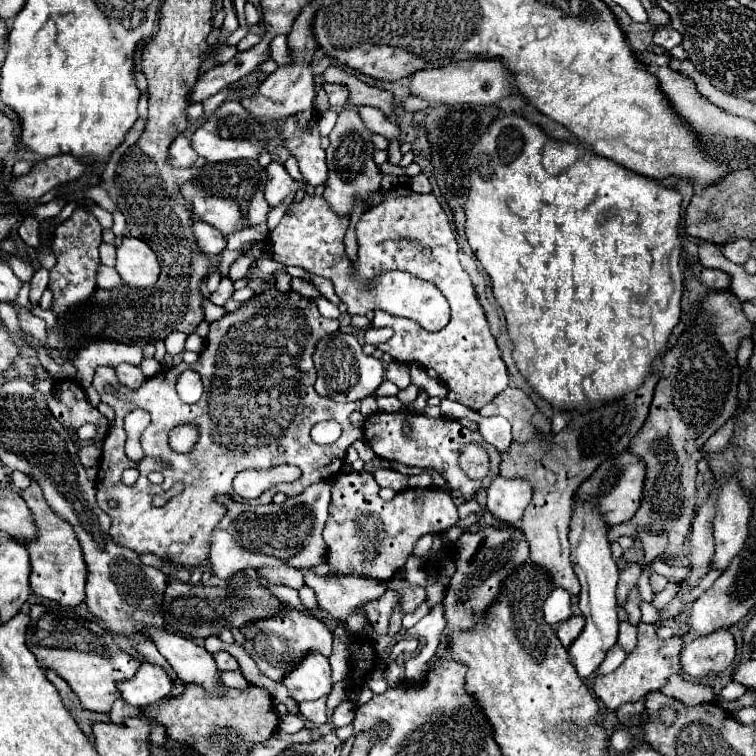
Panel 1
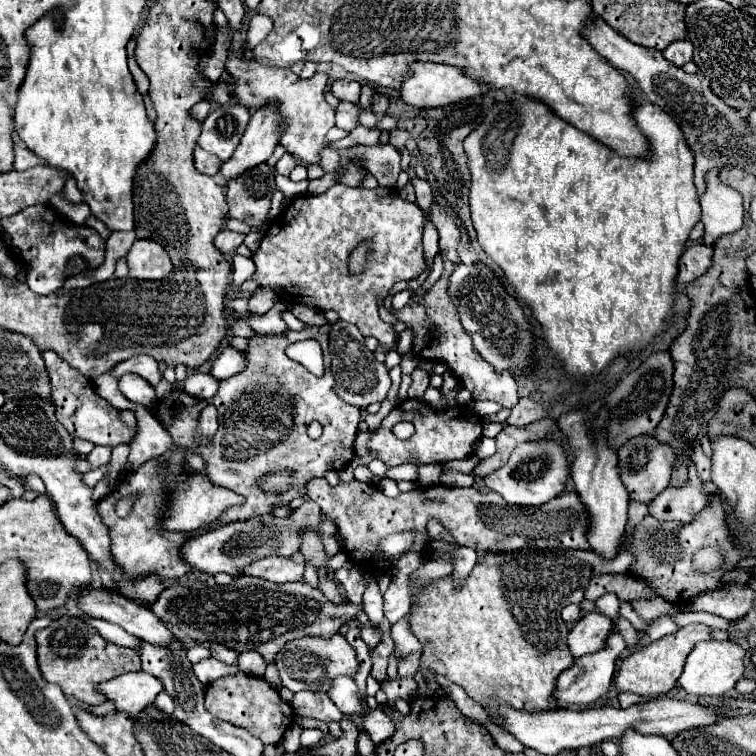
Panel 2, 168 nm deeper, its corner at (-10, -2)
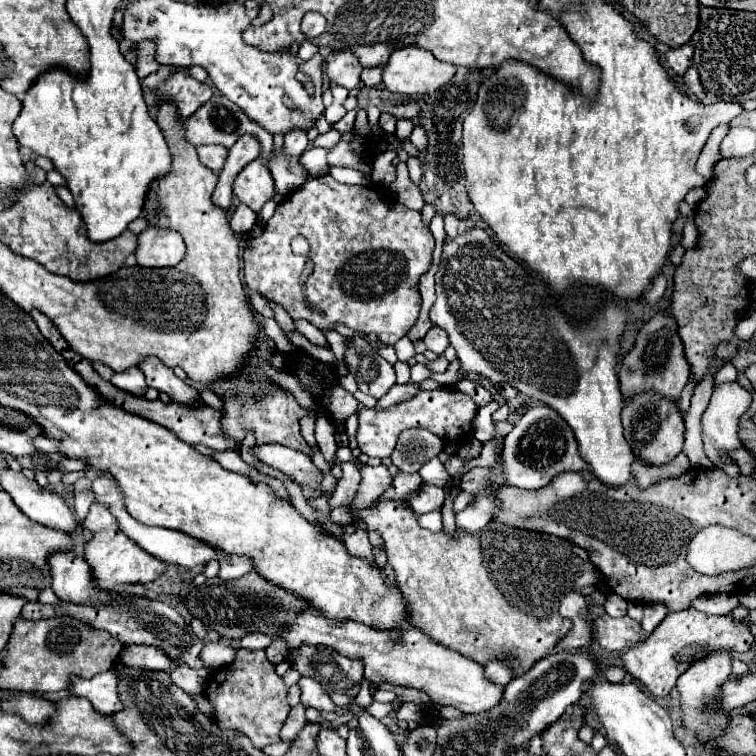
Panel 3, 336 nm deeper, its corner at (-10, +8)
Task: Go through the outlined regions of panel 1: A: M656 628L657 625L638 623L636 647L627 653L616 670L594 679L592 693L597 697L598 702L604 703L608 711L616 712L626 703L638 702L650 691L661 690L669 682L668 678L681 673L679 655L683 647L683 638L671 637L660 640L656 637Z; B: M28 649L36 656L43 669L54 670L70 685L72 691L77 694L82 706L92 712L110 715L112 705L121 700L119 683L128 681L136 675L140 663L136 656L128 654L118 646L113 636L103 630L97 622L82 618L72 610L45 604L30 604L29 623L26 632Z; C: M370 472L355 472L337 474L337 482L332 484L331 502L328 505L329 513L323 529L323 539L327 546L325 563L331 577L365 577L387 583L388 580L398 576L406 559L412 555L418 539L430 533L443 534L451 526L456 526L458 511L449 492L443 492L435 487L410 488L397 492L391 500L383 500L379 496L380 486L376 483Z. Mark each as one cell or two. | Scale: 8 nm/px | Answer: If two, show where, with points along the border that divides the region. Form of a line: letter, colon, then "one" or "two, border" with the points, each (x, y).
A: one
B: one
C: one

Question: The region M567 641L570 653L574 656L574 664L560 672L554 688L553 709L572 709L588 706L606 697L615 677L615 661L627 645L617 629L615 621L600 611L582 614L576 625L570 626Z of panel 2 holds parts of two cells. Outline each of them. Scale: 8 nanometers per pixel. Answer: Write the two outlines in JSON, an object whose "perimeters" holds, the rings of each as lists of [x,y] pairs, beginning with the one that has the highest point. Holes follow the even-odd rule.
{"perimeters":[[[[595,610],[582,614],[570,629],[567,637],[570,653],[574,658],[580,658],[606,648],[607,639],[615,629],[615,621]]],[[[614,629],[607,639],[606,648],[603,648],[602,651],[575,658],[574,664],[560,672],[558,678],[556,678],[552,708],[561,710],[588,706],[597,702],[600,698],[606,697],[613,683],[613,677],[615,677],[615,661],[625,648],[627,648],[625,639],[617,632],[617,629]]]]}

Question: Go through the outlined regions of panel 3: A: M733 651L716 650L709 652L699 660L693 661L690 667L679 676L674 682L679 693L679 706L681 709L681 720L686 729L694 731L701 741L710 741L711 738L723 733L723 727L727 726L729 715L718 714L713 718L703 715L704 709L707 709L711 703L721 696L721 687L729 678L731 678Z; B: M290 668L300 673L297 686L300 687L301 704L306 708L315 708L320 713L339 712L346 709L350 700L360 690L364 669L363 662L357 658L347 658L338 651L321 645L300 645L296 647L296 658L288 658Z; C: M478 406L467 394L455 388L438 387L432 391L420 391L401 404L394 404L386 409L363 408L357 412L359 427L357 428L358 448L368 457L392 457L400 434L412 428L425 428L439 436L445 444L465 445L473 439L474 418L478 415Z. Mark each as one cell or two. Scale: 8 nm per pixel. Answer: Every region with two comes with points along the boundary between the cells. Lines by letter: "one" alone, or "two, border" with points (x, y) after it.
A: one
B: two, border (302, 677), (312, 677), (332, 699), (338, 709)
C: one

